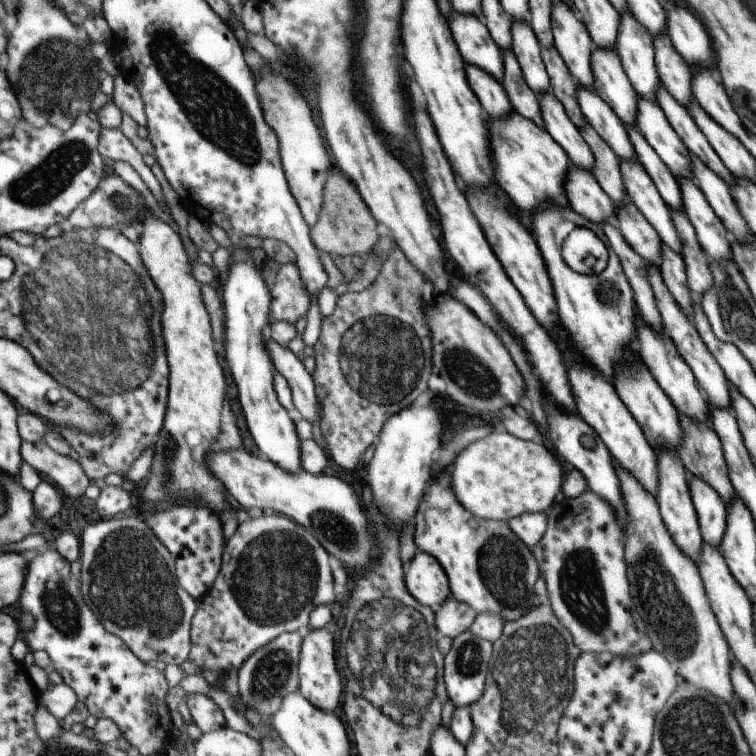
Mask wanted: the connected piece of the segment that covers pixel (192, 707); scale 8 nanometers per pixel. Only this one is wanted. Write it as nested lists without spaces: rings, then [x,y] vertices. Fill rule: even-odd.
[[[187,693],[183,703],[189,710],[192,723],[202,733],[208,733],[225,726],[221,710],[209,697],[201,693]]]

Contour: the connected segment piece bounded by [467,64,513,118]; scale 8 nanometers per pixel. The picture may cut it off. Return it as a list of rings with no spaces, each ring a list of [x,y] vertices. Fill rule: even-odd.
[[[467,64],[467,78],[471,78],[471,86],[475,86],[475,94],[479,94],[479,102],[483,102],[489,118],[506,117],[512,112],[510,99],[498,79],[471,64]]]

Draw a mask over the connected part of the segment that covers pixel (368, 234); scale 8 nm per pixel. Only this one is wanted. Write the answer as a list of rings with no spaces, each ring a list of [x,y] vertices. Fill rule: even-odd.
[[[329,174],[325,184],[325,201],[317,222],[310,229],[311,242],[322,252],[327,252],[332,258],[360,255],[369,252],[371,246],[377,244],[375,218],[361,195],[343,176]]]

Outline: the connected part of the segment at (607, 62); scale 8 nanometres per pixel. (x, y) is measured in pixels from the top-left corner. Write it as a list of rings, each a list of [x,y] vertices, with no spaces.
[[[595,47],[591,56],[592,90],[622,120],[634,124],[637,94],[633,90],[619,55],[613,49]]]

